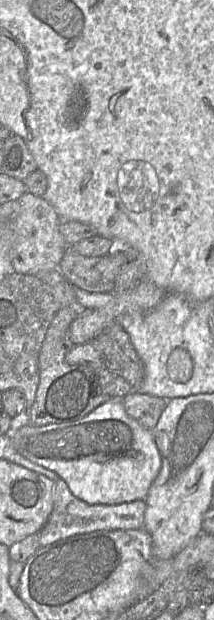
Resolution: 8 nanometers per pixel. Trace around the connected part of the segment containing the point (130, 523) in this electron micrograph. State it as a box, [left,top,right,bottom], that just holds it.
[39,478,146,546]

